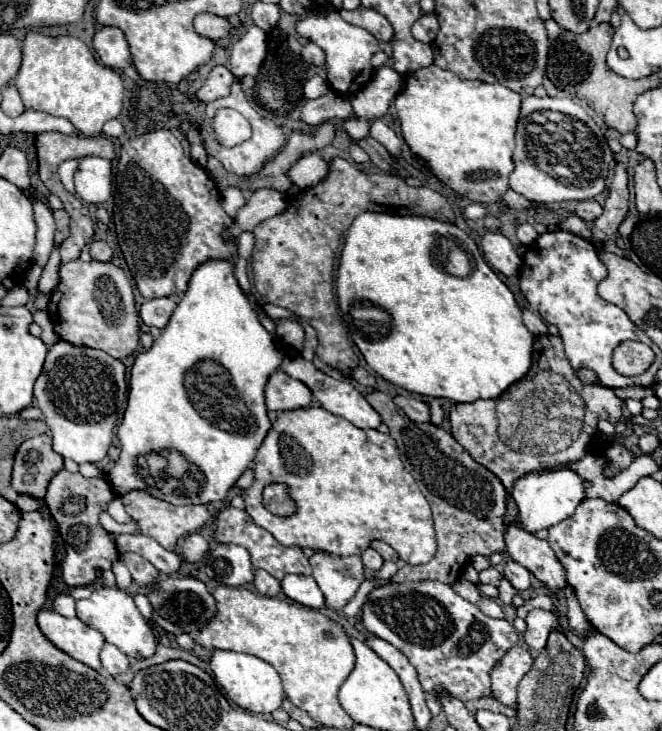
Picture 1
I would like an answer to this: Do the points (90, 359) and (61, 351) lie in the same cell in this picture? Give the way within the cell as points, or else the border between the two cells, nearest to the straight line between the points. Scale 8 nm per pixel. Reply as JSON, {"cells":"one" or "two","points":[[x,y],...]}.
{"cells":"one","points":[[75,354]]}

